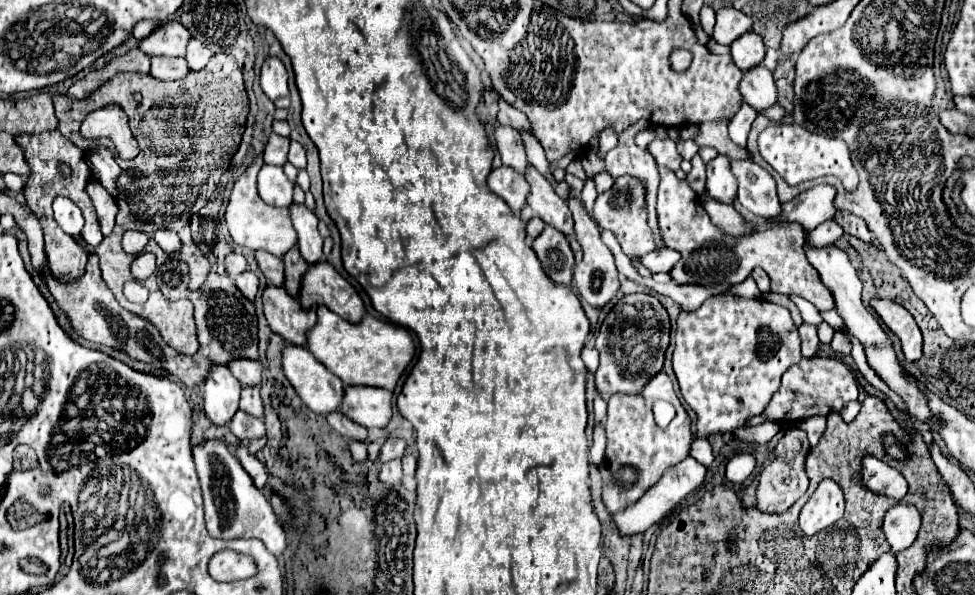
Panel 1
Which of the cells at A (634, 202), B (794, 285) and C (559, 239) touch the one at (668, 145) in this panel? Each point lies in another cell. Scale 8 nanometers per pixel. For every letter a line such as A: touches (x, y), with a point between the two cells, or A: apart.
A: apart
B: touches (667, 168)
C: apart

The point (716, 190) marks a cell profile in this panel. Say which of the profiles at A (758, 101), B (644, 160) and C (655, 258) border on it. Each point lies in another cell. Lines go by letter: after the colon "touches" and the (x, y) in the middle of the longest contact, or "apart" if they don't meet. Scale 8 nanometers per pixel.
A: apart
B: apart
C: apart

